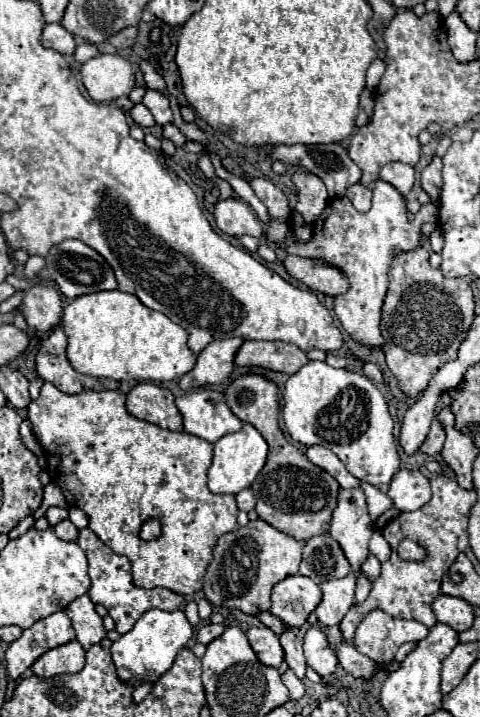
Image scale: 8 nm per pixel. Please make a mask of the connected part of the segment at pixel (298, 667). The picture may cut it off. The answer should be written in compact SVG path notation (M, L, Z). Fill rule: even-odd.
M285 629L279 639L281 639L283 651L285 651L285 661L289 663L289 667L295 671L295 675L297 675L299 679L305 679L307 663L305 663L305 657L303 657L301 641L299 641L289 629Z

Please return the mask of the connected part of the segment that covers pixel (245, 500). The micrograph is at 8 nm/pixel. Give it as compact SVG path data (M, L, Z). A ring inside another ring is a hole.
M245 489L245 491L239 491L237 495L237 505L241 511L251 511L255 507L255 495L251 489Z

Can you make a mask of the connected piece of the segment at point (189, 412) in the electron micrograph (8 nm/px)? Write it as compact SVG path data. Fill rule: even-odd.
M197 389L175 399L177 409L183 415L185 433L215 443L227 433L241 429L241 421L225 405L225 399L217 391Z

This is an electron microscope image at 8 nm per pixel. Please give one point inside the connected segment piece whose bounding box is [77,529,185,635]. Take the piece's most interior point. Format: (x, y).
(111, 585)

